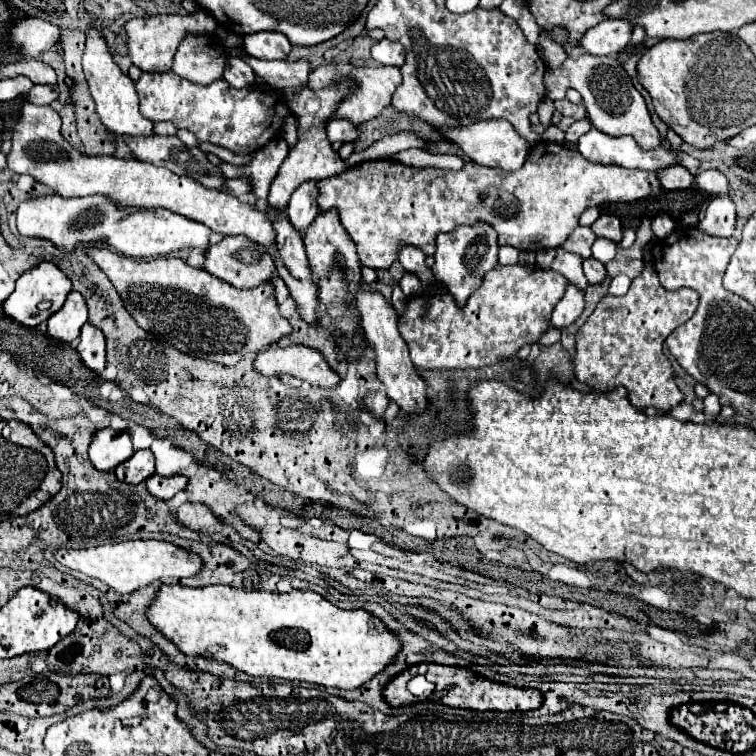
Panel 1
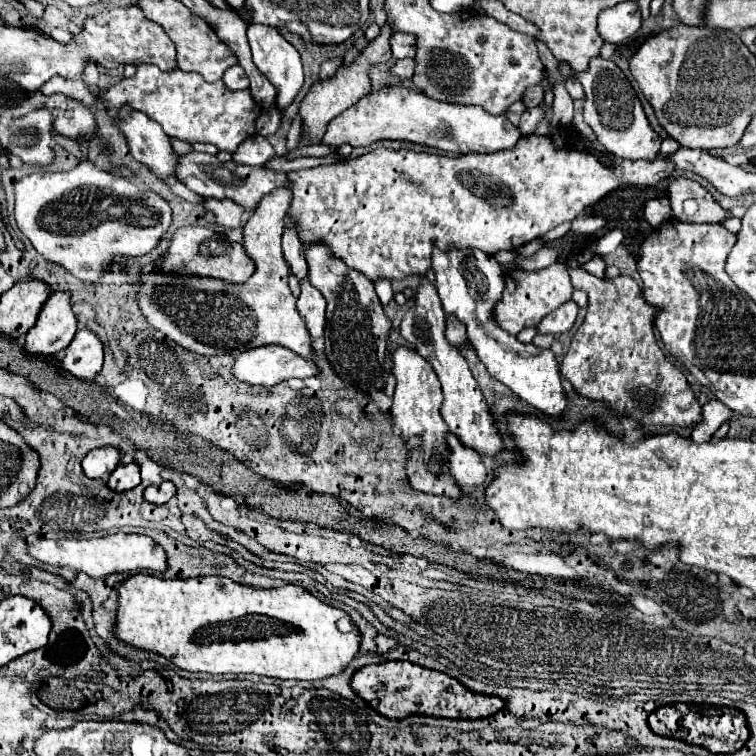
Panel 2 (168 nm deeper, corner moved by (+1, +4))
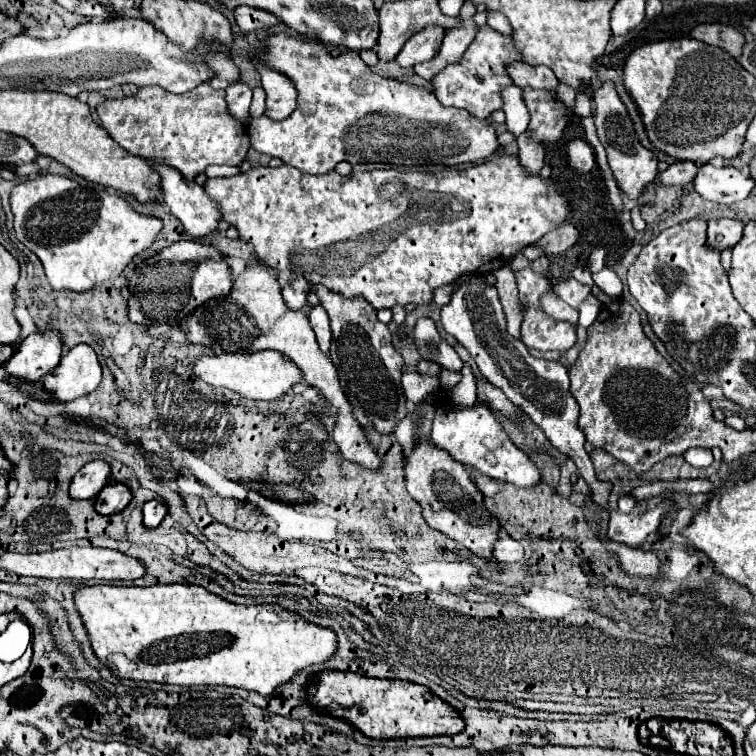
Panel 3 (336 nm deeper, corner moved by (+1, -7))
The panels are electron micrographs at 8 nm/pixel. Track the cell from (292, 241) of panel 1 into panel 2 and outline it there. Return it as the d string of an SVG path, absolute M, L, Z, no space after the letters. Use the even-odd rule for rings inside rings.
M307 277L305 281L299 281L299 285L301 285L301 295L297 297L297 309L305 319L311 337L317 339L323 335L325 327L325 299L313 285L309 285Z

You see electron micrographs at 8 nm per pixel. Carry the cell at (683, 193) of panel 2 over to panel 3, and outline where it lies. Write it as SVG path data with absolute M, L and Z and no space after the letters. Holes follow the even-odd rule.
M719 218L719 220L709 220L707 228L707 246L713 250L725 250L733 248L737 240L743 236L743 222L733 220L733 218Z

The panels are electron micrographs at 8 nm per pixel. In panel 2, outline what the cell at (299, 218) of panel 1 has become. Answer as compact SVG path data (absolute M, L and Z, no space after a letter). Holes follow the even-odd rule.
M289 225L283 231L283 255L291 267L291 273L297 279L307 277L307 263L305 263L305 255L303 255L303 245L297 237L297 231Z

